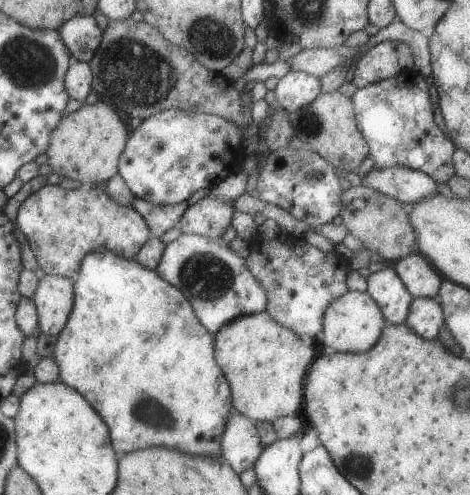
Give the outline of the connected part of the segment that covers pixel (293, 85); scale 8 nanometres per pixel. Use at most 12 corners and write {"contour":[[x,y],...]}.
{"contour":[[290,71],[275,88],[278,105],[289,112],[308,106],[322,80]]}

